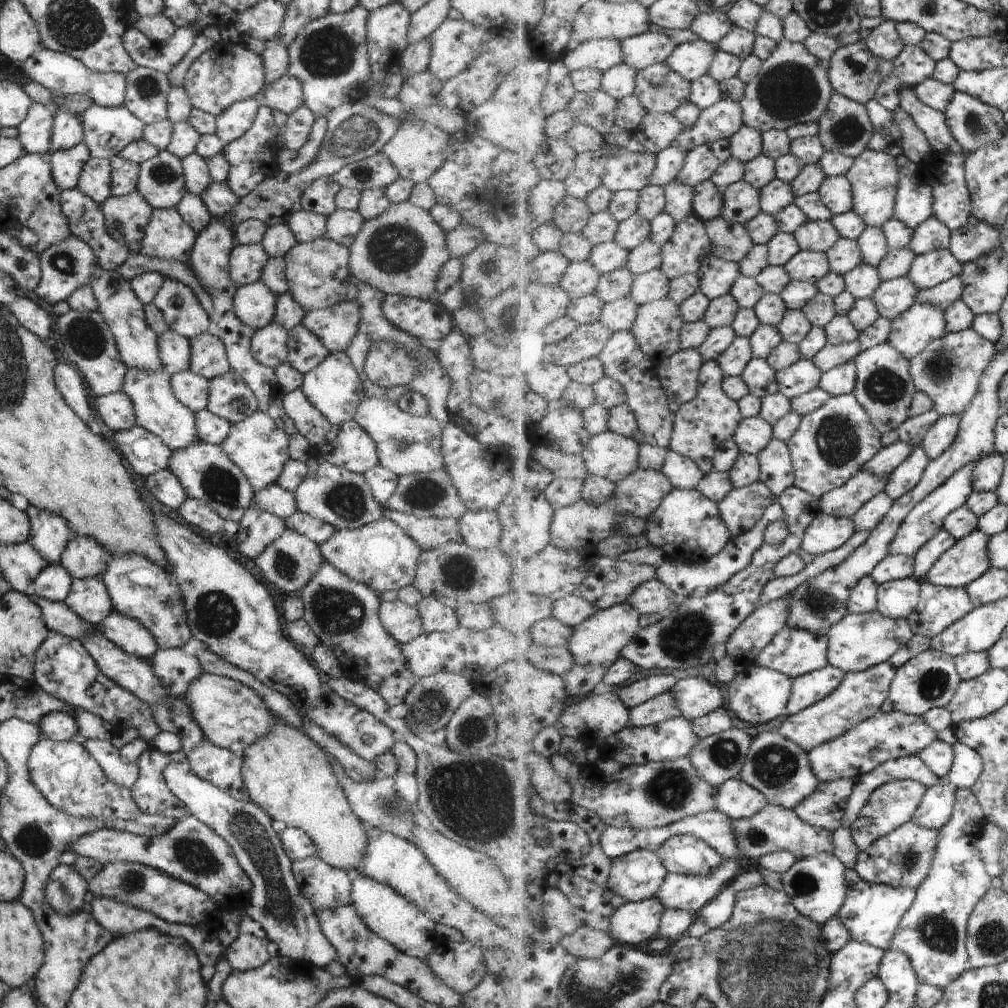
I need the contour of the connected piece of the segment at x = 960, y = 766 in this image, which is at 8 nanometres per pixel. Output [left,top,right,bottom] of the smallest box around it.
[948,740,985,789]

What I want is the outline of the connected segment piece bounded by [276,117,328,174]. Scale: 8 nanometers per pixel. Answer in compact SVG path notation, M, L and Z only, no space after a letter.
M317 117L308 140L297 152L290 149L279 148L276 156L279 170L285 174L298 174L300 170L304 170L304 168L315 159L326 132L328 132L326 118Z

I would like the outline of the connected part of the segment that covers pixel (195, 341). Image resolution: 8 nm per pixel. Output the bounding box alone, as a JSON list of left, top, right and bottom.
[189,333,231,381]

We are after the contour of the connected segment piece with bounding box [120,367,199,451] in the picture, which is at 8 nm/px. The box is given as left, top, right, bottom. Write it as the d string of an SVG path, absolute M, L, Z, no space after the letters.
M127 368L120 391L130 398L134 406L137 426L160 438L170 451L186 449L197 442L195 414L192 413L173 394L171 376L163 371Z

